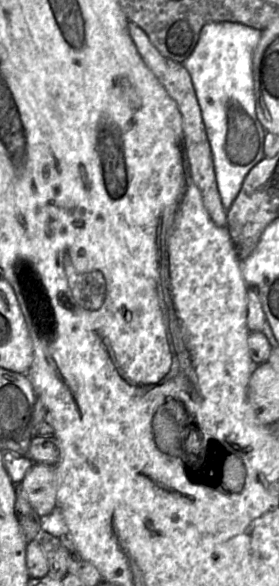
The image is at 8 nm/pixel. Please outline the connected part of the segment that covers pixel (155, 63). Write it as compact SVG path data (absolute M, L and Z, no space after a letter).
M129 21L128 30L142 60L177 104L182 117L190 174L201 192L204 206L210 218L217 226L227 227L228 210L224 208L218 190L211 146L206 134L201 109L189 72L182 63L163 56L139 26Z

